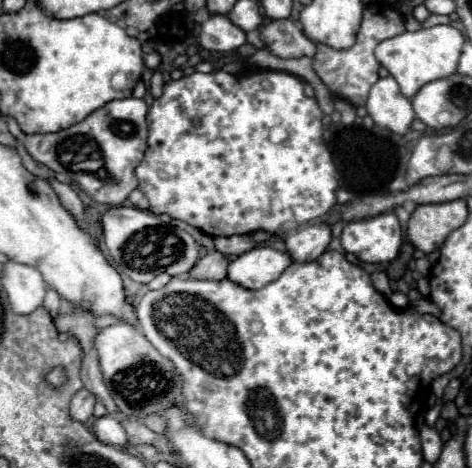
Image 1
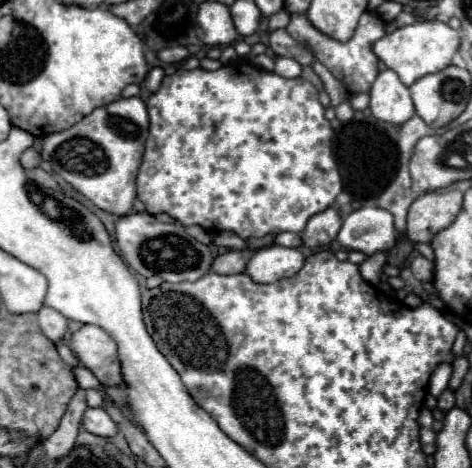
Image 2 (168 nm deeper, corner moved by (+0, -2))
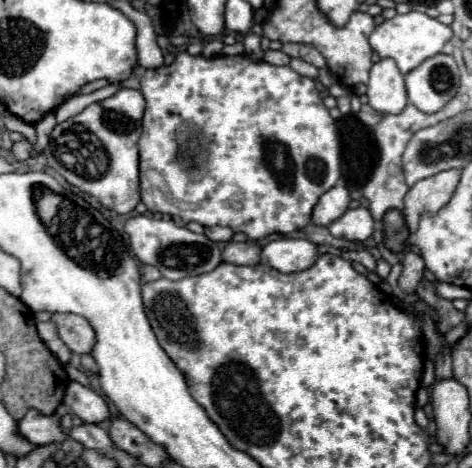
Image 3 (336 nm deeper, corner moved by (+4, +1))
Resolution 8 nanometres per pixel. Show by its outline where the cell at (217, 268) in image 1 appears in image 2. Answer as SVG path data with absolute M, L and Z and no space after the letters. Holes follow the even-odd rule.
M243 249L243 251L227 251L223 255L219 255L213 263L213 271L221 273L221 275L231 275L231 273L243 273L249 259L253 257L251 249Z

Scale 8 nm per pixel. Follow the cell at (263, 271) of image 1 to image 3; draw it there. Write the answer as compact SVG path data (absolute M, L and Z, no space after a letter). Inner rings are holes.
M279 238L263 246L261 264L281 274L301 272L315 264L319 258L317 244L307 238Z

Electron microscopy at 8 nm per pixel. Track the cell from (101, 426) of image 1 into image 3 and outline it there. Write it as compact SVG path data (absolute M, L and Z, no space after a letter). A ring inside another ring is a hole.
M77 382L67 386L63 402L85 424L101 424L101 422L109 420L109 416L111 416L109 408L107 408L107 402L97 392L93 392L91 388L85 388L85 386L77 384Z

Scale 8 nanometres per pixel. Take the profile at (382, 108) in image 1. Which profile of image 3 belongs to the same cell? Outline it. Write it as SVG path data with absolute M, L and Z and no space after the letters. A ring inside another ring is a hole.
M391 58L373 64L367 82L367 98L369 106L379 114L399 114L407 106L403 74Z

